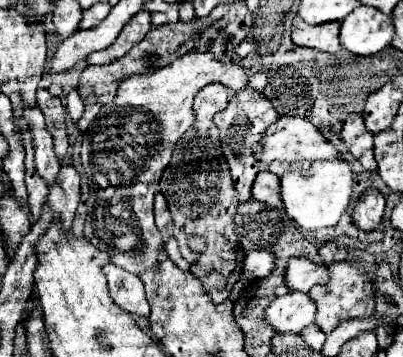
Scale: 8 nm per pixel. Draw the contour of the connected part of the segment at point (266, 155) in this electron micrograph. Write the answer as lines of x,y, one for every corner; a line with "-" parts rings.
279,117
273,125
267,127
267,131
263,133
261,141
257,145
251,147
255,159
267,167
273,161
299,161
299,159
307,159
307,161
333,161
337,159
337,149
333,147
331,141
327,141
315,127
311,121
301,119
301,117

